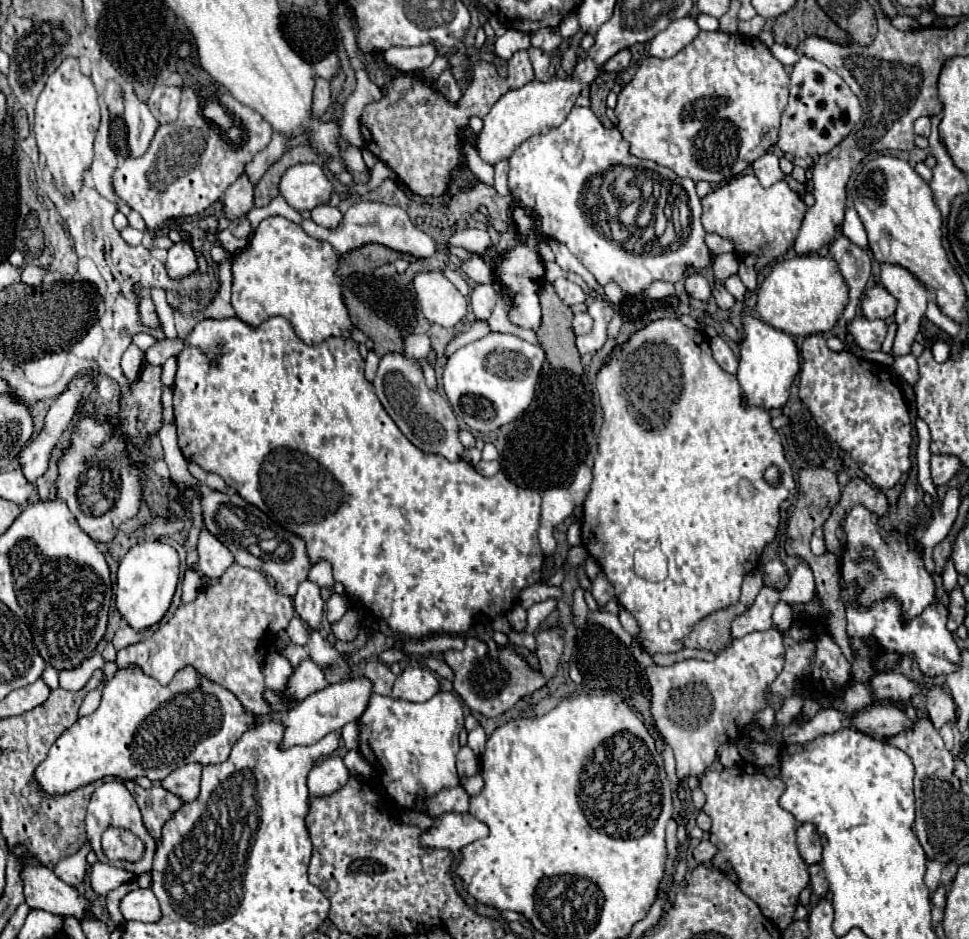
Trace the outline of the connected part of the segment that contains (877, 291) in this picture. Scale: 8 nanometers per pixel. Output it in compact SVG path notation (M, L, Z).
M870 287L864 293L860 309L866 319L886 319L894 315L896 299L884 287Z

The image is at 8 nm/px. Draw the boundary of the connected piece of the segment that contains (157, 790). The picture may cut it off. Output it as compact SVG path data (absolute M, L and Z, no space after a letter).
M124 779L122 783L136 799L148 833L158 841L160 833L162 833L162 825L174 811L178 811L182 807L182 801L176 795L172 795L170 791L164 791L160 787L160 783L154 783L152 789L142 789L132 779Z

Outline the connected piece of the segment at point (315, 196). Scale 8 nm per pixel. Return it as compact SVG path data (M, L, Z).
M318 163L294 165L278 183L278 191L284 201L300 213L312 211L318 205L326 205L332 193L332 181L328 173Z

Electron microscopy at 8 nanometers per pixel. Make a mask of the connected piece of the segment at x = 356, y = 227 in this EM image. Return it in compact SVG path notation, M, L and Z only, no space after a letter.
M362 201L358 205L352 205L342 223L334 229L326 229L326 227L320 227L316 225L312 219L304 219L300 223L300 227L304 229L306 235L318 239L318 241L326 241L330 243L338 253L348 253L356 247L362 247L366 243L380 243L384 247L390 247L394 251L400 251L400 253L408 253L416 259L426 259L426 257L432 257L436 253L436 243L432 237L428 237L424 231L416 229L412 225L412 221L408 219L408 213L400 207L392 207L392 205L382 205L382 203L370 203L370 201Z

